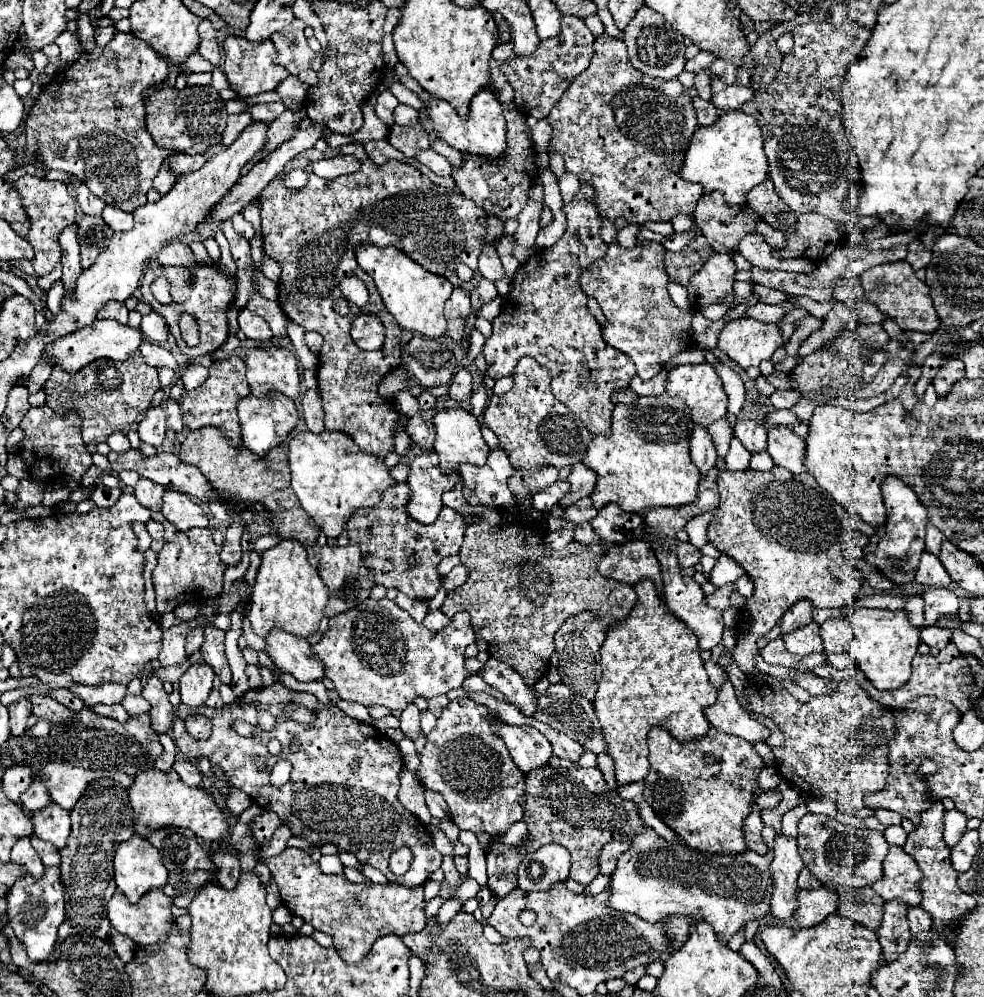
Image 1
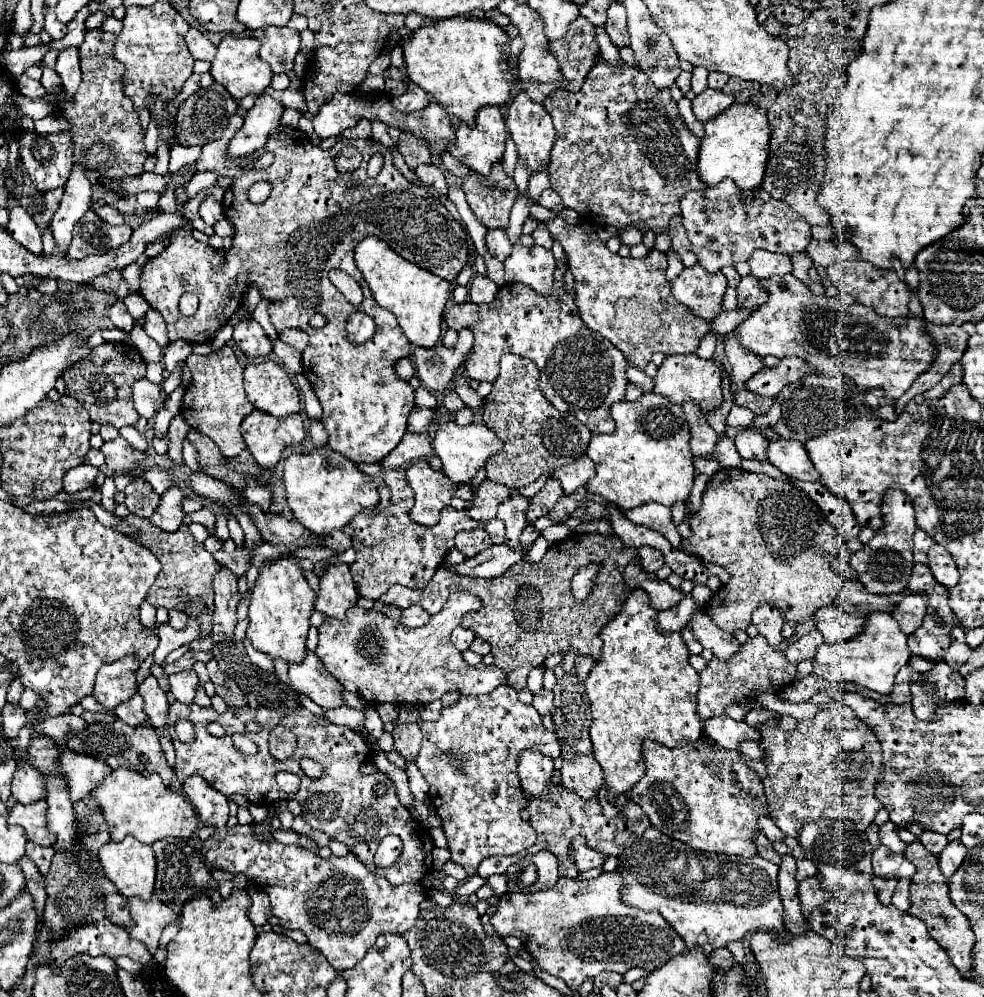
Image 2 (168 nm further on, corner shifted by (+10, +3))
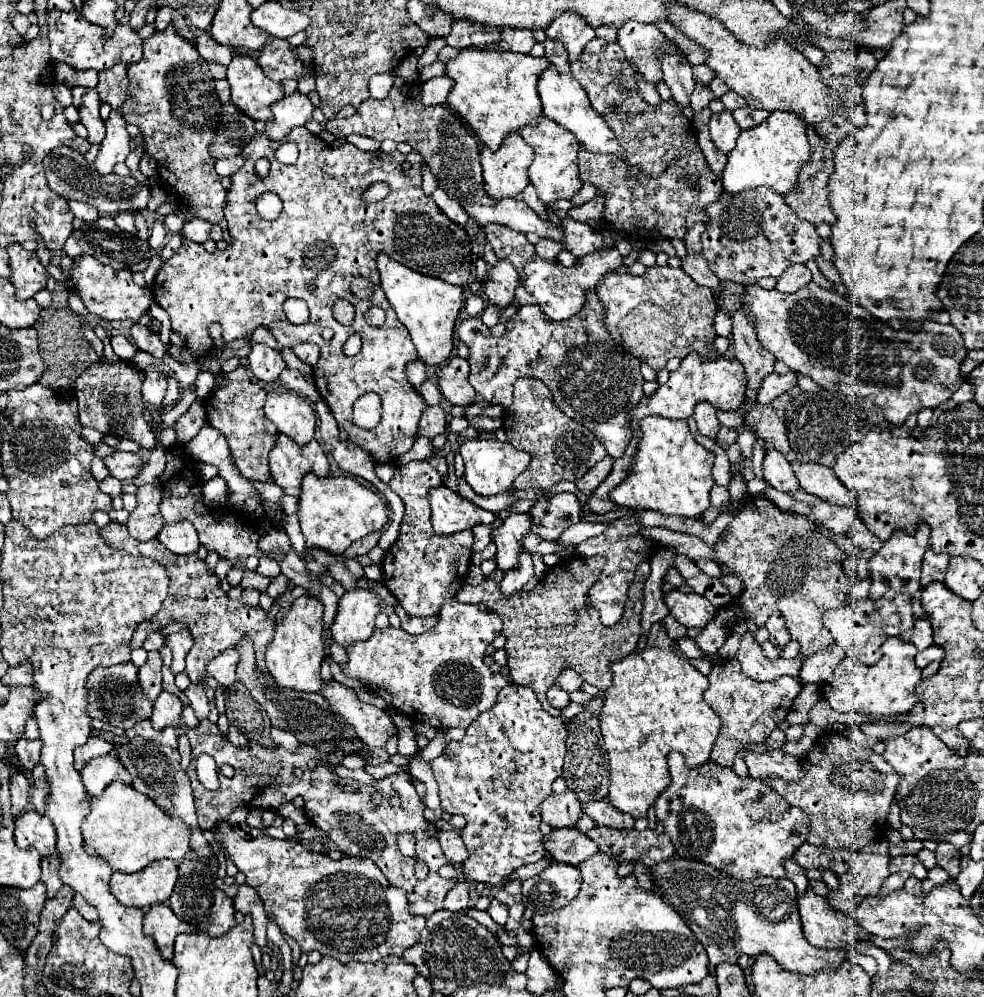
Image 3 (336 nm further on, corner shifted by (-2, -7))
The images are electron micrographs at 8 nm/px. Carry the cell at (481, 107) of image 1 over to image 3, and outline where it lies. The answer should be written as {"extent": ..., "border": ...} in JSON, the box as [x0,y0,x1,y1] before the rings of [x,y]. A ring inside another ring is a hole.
{"extent":[480,133,532,199],"border":[[[508,133],[498,151],[484,147],[480,163],[486,191],[496,199],[516,197],[530,183],[528,165],[532,163],[532,149],[520,133]]]}

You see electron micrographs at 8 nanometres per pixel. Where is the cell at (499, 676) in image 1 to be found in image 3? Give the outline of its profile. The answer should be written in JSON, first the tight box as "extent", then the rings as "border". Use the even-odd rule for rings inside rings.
{"extent":[340,599,508,729],"border":[[[452,599],[442,605],[438,625],[428,633],[408,635],[394,627],[374,629],[370,639],[346,647],[348,661],[340,669],[416,723],[428,721],[440,729],[466,729],[478,713],[496,705],[500,689],[508,685],[502,673],[492,673],[484,663],[484,651],[500,629],[498,613]]]}

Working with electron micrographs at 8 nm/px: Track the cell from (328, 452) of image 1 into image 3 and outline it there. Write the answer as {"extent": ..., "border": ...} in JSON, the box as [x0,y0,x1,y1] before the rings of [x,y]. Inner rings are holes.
{"extent":[298,473,388,553],"border":[[[308,473],[302,479],[298,519],[306,537],[306,547],[318,547],[330,553],[344,553],[354,541],[388,525],[388,507],[380,493],[360,485],[354,477],[316,477]]]}

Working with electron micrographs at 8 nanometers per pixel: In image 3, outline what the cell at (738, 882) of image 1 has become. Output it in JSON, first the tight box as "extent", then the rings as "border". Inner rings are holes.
{"extent":[650,855,846,975],"border":[[[678,855],[660,861],[650,869],[650,875],[658,895],[670,903],[692,929],[714,967],[720,963],[736,963],[740,955],[770,953],[784,969],[812,975],[820,969],[838,967],[846,959],[844,951],[824,951],[806,941],[796,907],[798,891],[786,877],[756,877],[754,881],[744,881],[712,865]]]}

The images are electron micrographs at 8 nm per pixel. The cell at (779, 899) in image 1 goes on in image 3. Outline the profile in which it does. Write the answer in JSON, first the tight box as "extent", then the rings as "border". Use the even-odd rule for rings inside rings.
{"extent":[798,889,870,949],"border":[[[808,889],[798,899],[798,911],[802,917],[804,937],[822,949],[846,949],[846,945],[856,939],[868,939],[870,933],[864,933],[856,921],[840,911],[832,911],[824,897]]]}

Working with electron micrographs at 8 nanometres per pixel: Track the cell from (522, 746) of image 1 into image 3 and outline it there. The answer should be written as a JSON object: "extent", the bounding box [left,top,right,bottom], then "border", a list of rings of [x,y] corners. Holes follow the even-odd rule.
{"extent":[540,789,582,829],"border":[[[568,789],[564,793],[550,793],[540,803],[540,813],[542,813],[542,821],[552,825],[554,829],[570,827],[570,825],[576,825],[582,813],[582,805],[576,793]]]}

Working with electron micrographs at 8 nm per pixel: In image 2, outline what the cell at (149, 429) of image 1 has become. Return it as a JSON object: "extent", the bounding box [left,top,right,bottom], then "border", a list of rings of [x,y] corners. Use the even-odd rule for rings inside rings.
{"extent":[132,379,162,419],"border":[[[138,379],[132,385],[132,399],[134,399],[134,407],[140,417],[150,419],[156,413],[160,395],[162,395],[162,385],[152,383],[148,379]]]}

